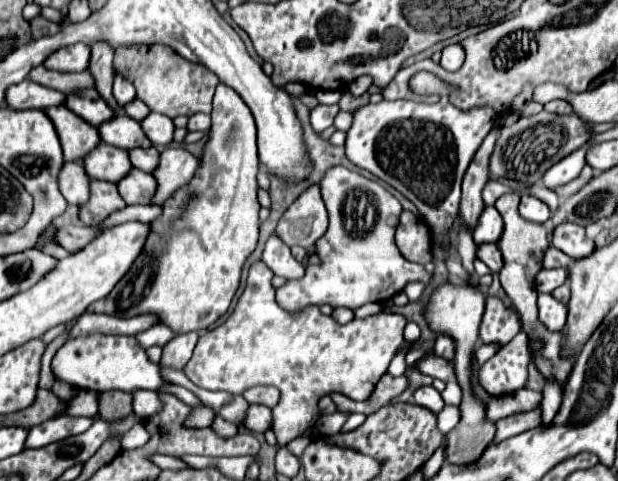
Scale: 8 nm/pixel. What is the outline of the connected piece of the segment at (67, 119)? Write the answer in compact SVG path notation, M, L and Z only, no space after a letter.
M53 106L43 112L49 116L57 130L63 148L63 158L67 162L81 160L83 154L87 154L87 150L93 150L93 146L99 144L99 134L95 134L95 126L83 122L65 106Z

